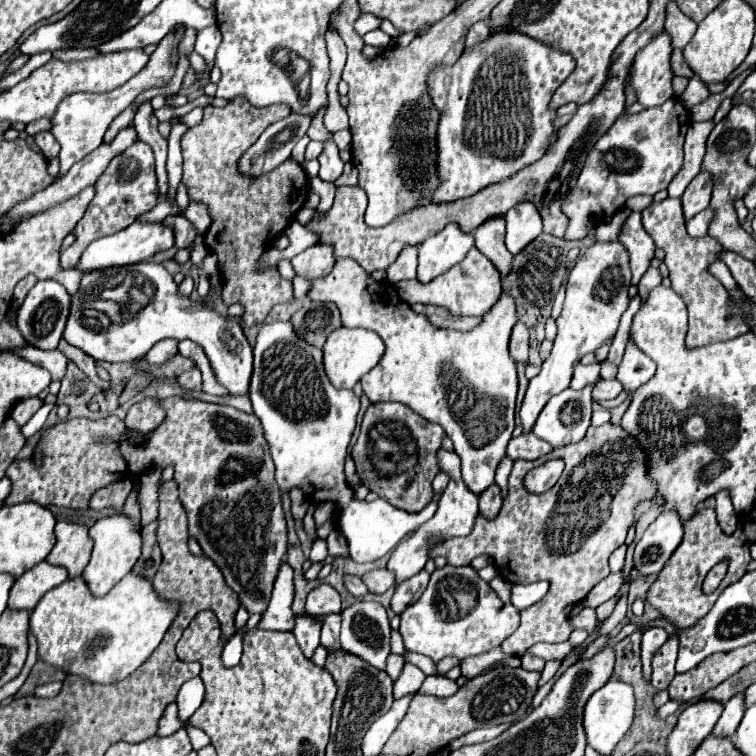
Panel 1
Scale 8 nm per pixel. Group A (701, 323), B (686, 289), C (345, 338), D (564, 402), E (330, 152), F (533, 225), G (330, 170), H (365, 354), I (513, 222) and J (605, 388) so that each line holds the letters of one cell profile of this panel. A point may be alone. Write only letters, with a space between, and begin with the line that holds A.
A B
C H
D
E G
F I
J

